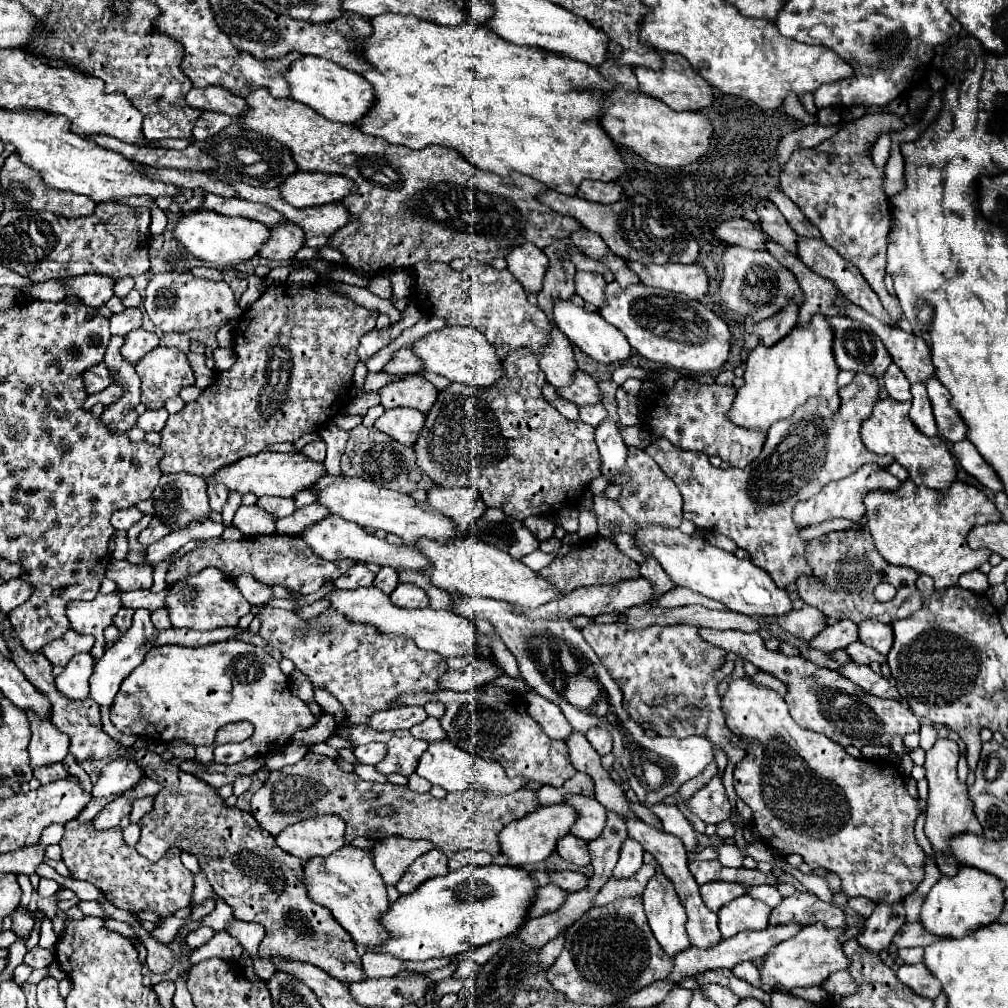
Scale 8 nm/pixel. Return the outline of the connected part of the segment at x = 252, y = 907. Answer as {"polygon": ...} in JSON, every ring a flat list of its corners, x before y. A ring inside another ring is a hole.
{"polygon":[[138,750,132,752,132,756,146,770,148,778,164,786,156,794,154,810,138,822,140,840,136,850,140,856,158,862,170,846,196,854,214,892,234,910,234,918,258,922,266,928,266,936,258,948,260,958,310,962,344,984,366,980,352,938,334,920,328,908,316,904,308,896,302,882,302,860,278,848,274,836,264,832,250,812,226,808,216,790,196,776,182,772,150,750],[276,876,284,878,282,890,274,886]]}

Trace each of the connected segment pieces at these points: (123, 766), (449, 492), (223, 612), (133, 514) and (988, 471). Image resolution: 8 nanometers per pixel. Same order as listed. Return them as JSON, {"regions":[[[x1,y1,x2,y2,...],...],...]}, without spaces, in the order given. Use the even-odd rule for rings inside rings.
{"regions":[[[118,756,102,768,102,774,92,790,92,798,106,798,112,794,126,792,142,776,144,776,144,770,134,760]],[[432,488,428,492,428,504,450,516,456,524,460,532,466,532,470,528,470,524,478,518,482,518,482,514,486,512,486,504,482,500,482,496,474,490,474,488]],[[206,568,188,580,180,582,178,586,168,590,170,602,168,612,174,628,190,628,190,630,214,630,214,628,226,628,236,626,238,620,250,612,250,604,240,594,236,584,232,584,226,576,222,576,220,570]],[[126,508,112,514,112,526,116,530,128,530,132,524,136,524,144,514,138,508]],[[970,440,956,442,952,452,958,458,958,462,962,464,962,468,970,476,974,476,980,484,984,484,986,488,990,488,994,492,1002,492,1004,490,1004,486,1002,486,998,474,994,472,994,468,990,468,990,464,986,464,986,460,980,456,980,452,976,450,976,446]]]}

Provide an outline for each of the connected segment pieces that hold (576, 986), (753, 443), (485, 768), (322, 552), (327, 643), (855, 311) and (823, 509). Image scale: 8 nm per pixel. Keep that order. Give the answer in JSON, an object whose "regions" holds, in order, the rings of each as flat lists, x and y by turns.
{"regions":[[[624,898,610,906,590,908,566,934,566,946,554,966,546,972,554,990,576,1004,616,1004,648,984,672,972,674,958,666,956,656,942,642,908,642,898]],[[690,376,676,380,674,388,662,394,650,414,646,424,652,432,652,438,668,438,674,446,684,450,698,450,708,456,720,456,734,468,744,468,752,464,764,442,766,434,760,430,748,430,736,426,728,418,728,410,734,402,736,388,734,386,720,386,720,384,698,384]],[[430,742,426,754,422,754,416,774,430,780,434,786,444,788,446,792,462,792,474,788,476,792,482,792,486,796,502,796,502,794,512,794,520,790,526,780,524,778,506,778,506,772,498,762,484,760,480,756,472,756,466,750,458,750,452,742]],[[328,516,328,518,320,520,318,524,304,530,302,538,306,538,306,544,318,556,322,556,326,560,348,558,348,560,362,562,362,564,378,564,378,566,390,566,394,570,416,570,416,572,424,572,430,566,430,560,416,546,390,544,386,540,380,540,380,538,368,534,362,526,358,526,350,520,344,520,340,516]],[[262,606,258,608,258,612,252,610,252,614,260,616,260,636,268,642,268,646,278,648,284,658,290,658,294,666,310,678,314,688,326,688,344,706,348,716,346,722,350,724,366,724,374,712,390,708,392,700,396,700,404,692,436,692,438,686,434,686,434,678,438,678,438,674,448,668,440,654,420,650,410,638,404,638,400,634,384,634,374,626,350,622,334,608,328,608,320,616,310,620,304,620,296,612,270,606]],[[842,298,842,302,846,302,846,312,850,318,866,322,874,330,874,334,878,334,882,338,894,364,898,364,902,368,902,372,906,374,906,378,912,384,914,382,924,384,928,378,934,376,932,354,930,354,928,344,922,338,918,338,914,334,906,334,900,328,884,326,880,320,876,320,874,316,864,312,862,308,850,304,846,298]],[[866,464,860,470,856,470,854,474,850,474,848,478,842,478,838,482,830,482,814,498,810,498,806,502,798,502,794,508,794,522,798,528,816,526,826,520,832,520,832,518,848,518,848,520,858,522,866,513,864,494,868,494,872,490,896,490,898,486,900,486,900,480,894,478,886,468,880,468,878,464]]]}

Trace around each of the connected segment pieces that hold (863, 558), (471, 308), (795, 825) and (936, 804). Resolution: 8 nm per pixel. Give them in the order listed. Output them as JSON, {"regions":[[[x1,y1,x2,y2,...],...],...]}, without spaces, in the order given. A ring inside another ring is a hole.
{"regions":[[[856,524,844,532,828,532,806,544,806,562,812,568,812,576,800,576,796,580,800,598,818,608,824,616,836,620,852,620,856,624,864,620,878,620,892,624,896,620,908,618,922,608,922,594,916,588,918,574,906,566,888,564,876,550,870,530],[880,582,888,582,896,588,896,596,890,602,878,602,874,598,874,588]],[[424,260,414,266,414,274,414,296,424,314,444,318,448,326,470,326,480,330,496,348,500,358,504,358,510,350,526,346,540,354,542,370,552,386,564,388,572,384,572,376,578,370,572,344,558,328,550,326,546,314,538,306,528,302,526,292,508,270,496,270,482,262,472,262,464,270,454,270,448,264]],[[734,678,730,680,730,688,724,696,724,714,726,714,726,722,730,726,730,730,734,730,740,738,750,740,748,744,748,752,744,756,742,762,736,764,734,770,734,790,738,794,738,798,742,798,754,812,754,828,758,830,760,838,772,846,776,852,788,856,788,854,800,854,804,858,804,862,812,868,824,868,830,870,834,874,838,874,842,878,842,892,846,896,864,896,870,898,872,902,886,902,886,904,896,904,902,902,910,892,914,892,918,888,918,884,924,878,924,850,918,846,916,838,914,838,914,822,918,818,918,804,916,800,906,792,904,786,904,774,898,768,898,764,892,762,878,762,878,760,860,760,860,758,852,758,850,754,846,754,846,750,842,746,838,746,836,742,832,742,830,738,826,738,824,734,812,732,812,730,804,730,800,728,788,712,788,706,782,698,778,698,778,694,774,694,774,690,766,688,766,686,754,686,748,678]],[[942,738,936,740,936,744,926,752,926,780,930,784,930,794,928,794,928,808,926,808,926,826,924,832,930,840,930,846,936,854,936,866,942,872,942,876,954,876,960,870,960,862,956,862,956,858,950,852,950,838,954,838,954,834,964,834,964,832,972,832,976,836,982,834,982,826,974,814,974,804,970,802,968,796,968,788,964,782,958,780,956,774,956,766,960,760,960,752,958,752,958,744]]]}

